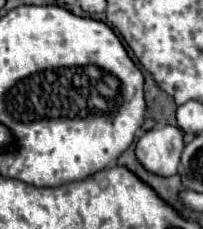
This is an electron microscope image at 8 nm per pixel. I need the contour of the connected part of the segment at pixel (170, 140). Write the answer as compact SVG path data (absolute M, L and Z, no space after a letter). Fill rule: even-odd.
M162 126L148 130L136 144L136 158L156 176L174 176L184 150L182 132L176 126Z

